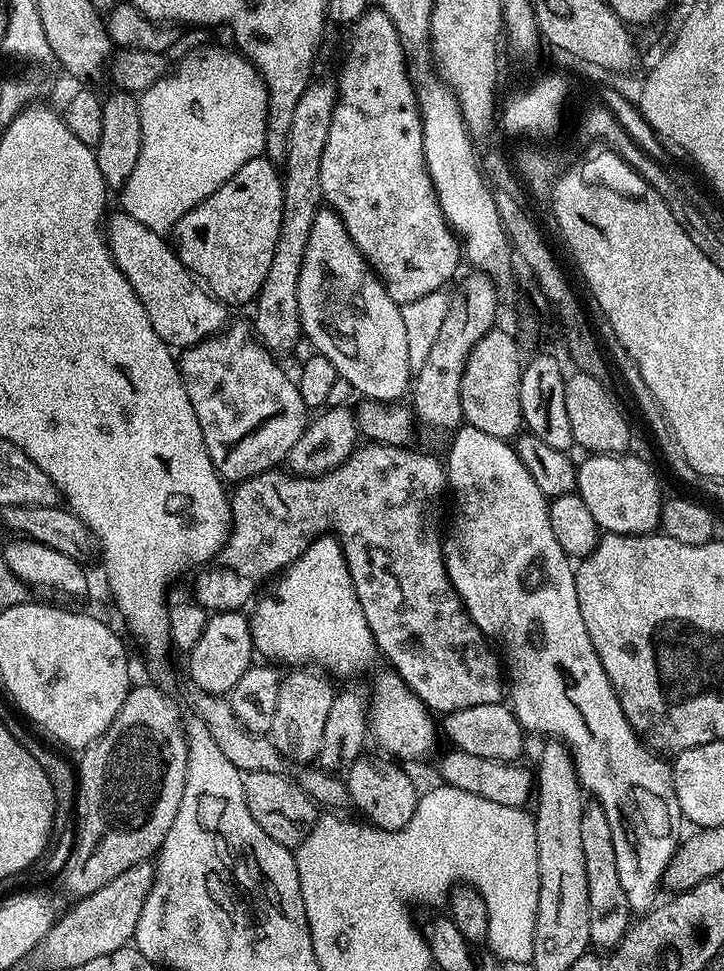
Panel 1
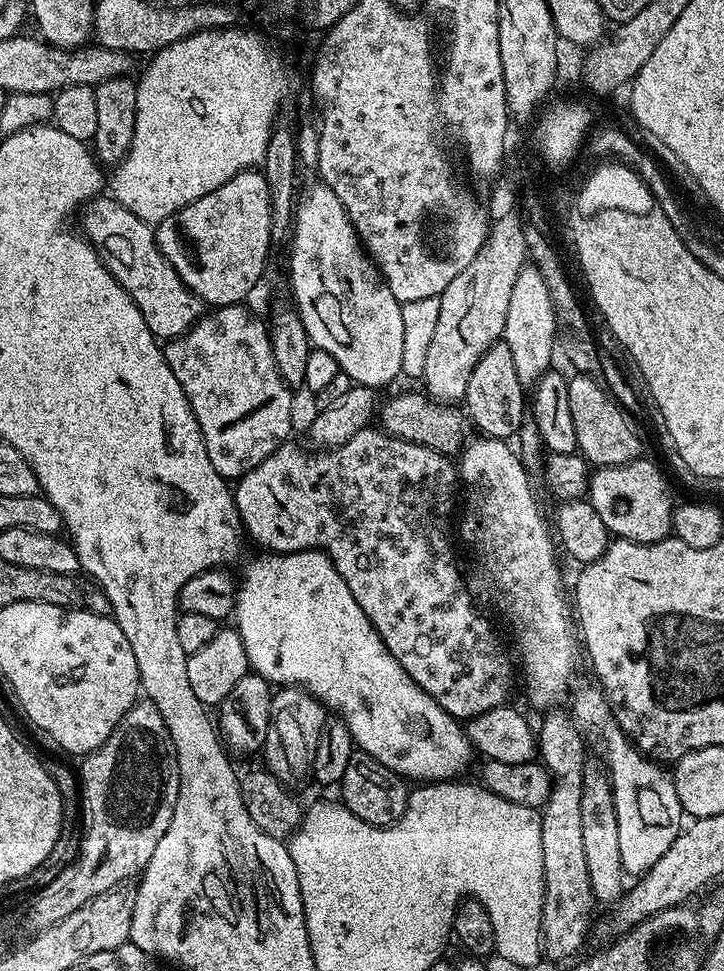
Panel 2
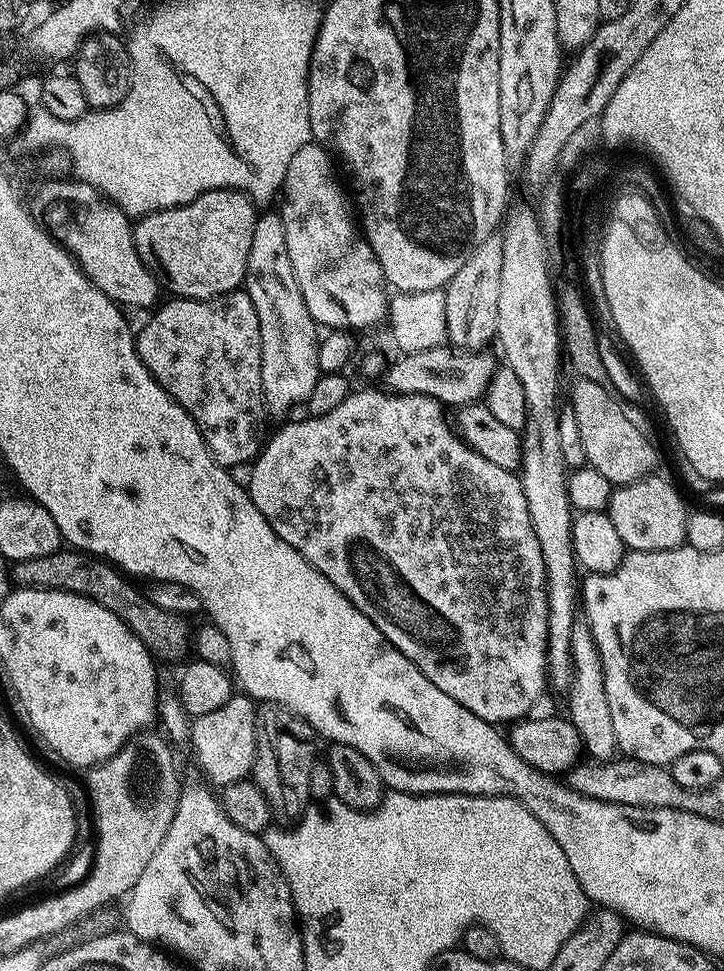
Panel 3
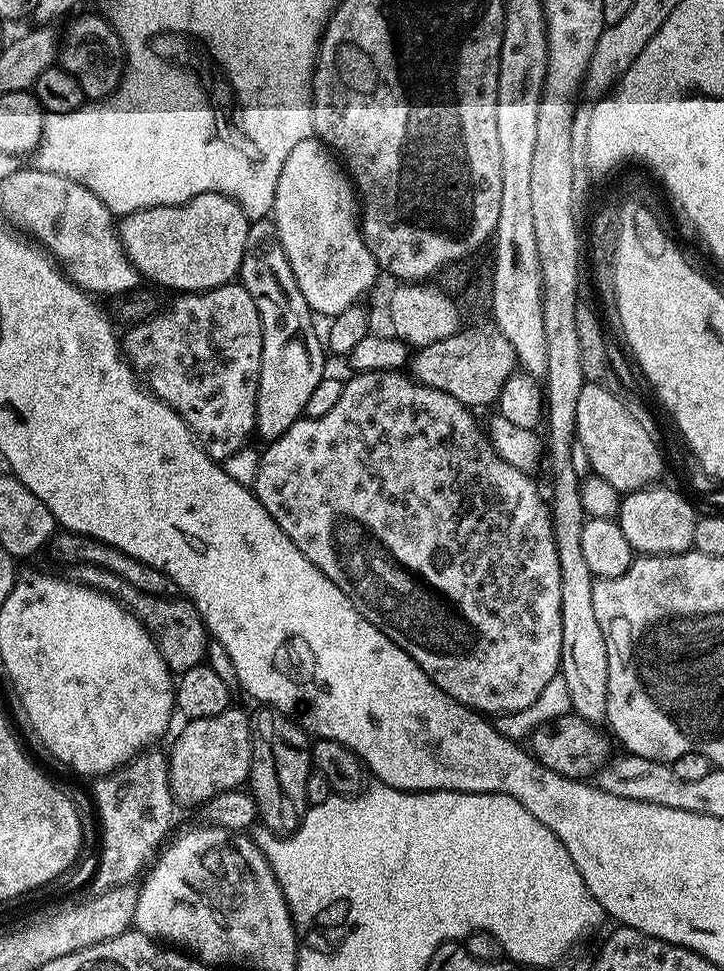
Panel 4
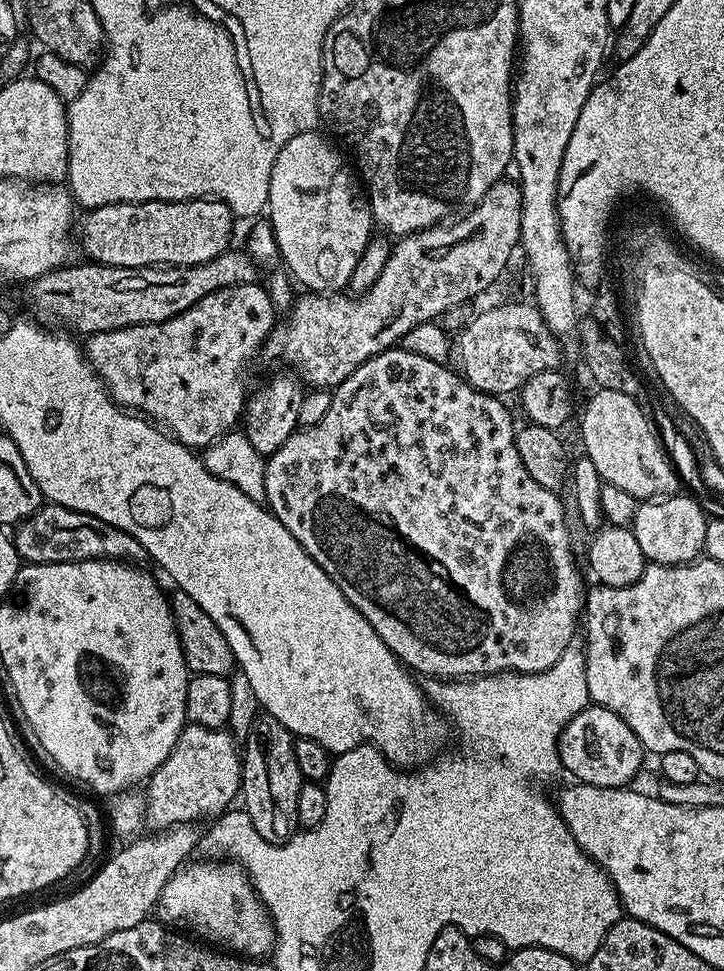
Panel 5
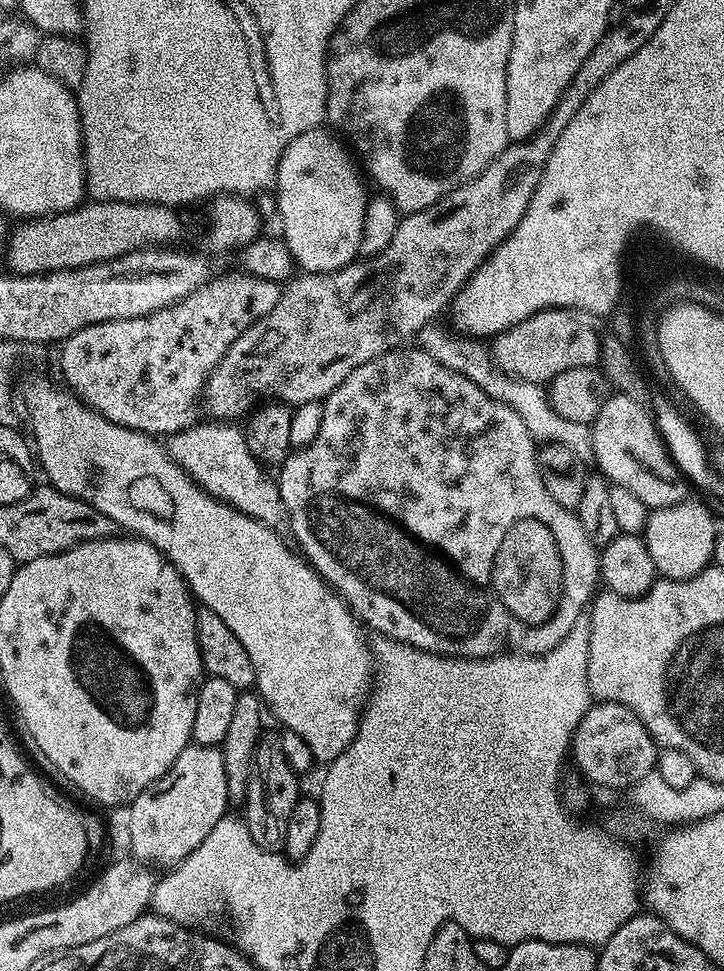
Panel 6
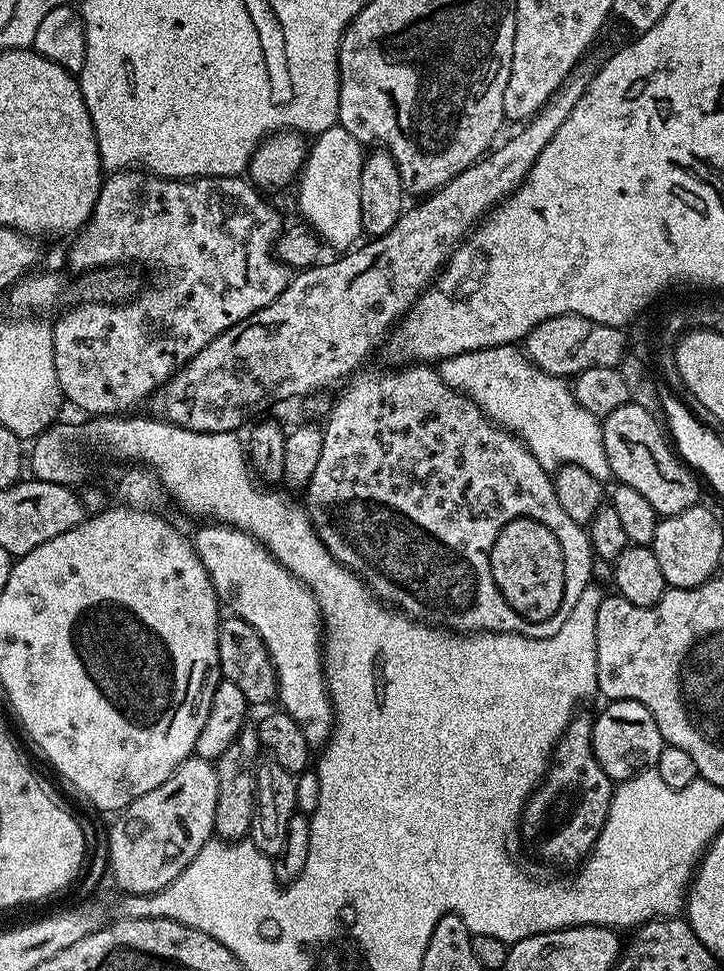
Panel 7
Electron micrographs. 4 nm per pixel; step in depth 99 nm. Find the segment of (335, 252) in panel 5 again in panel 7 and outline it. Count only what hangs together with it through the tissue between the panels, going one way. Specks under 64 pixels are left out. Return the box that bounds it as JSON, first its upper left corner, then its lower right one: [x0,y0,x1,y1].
[295,126,366,250]

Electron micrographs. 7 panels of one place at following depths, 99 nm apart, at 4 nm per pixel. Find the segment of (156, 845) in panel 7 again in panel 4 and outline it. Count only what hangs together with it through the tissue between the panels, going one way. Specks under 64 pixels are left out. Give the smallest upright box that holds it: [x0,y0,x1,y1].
[167,706,252,805]

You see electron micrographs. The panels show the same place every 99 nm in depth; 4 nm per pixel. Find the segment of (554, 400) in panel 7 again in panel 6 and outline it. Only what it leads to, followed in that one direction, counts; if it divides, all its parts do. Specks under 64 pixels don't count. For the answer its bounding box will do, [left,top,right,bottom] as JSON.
[414,322,592,458]

